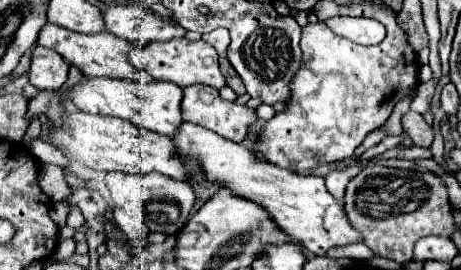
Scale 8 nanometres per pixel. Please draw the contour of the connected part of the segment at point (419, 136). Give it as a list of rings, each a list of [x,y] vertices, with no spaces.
[[[409,112],[409,114],[403,118],[403,130],[413,138],[415,146],[429,148],[431,142],[433,142],[433,126],[427,124],[421,114]]]

